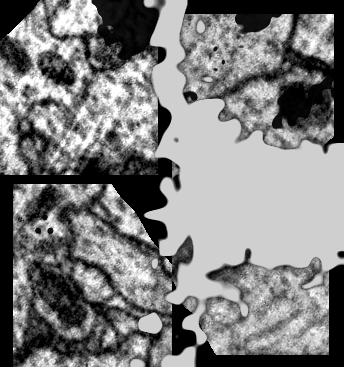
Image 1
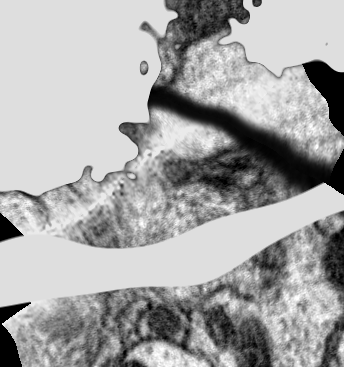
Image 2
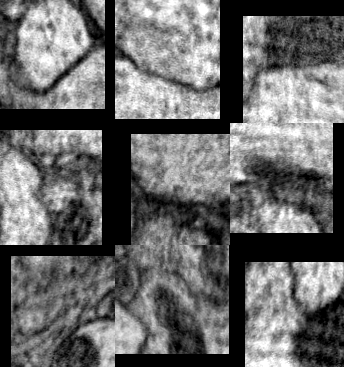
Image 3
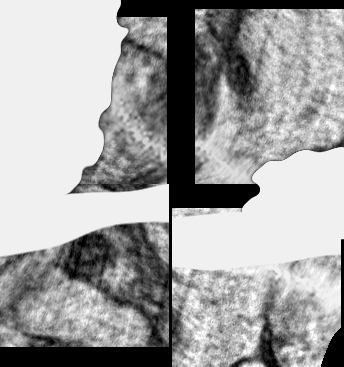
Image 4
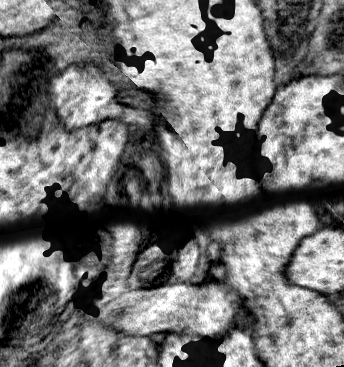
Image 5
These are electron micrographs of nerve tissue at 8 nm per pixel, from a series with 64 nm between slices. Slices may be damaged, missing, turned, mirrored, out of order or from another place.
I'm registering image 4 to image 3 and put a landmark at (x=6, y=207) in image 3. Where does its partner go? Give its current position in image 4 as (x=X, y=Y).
(x=82, y=336)

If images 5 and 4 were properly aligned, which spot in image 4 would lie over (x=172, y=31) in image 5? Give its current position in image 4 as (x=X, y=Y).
(x=301, y=37)

